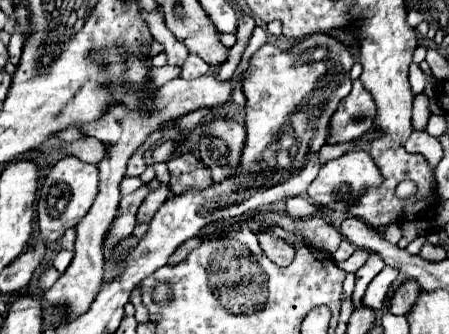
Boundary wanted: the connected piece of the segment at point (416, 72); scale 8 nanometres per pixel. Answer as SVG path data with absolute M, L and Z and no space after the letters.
M410 64L410 84L412 84L412 92L414 92L414 94L422 92L424 86L428 84L428 80L430 80L430 76L424 74L424 72L418 68L418 64Z

